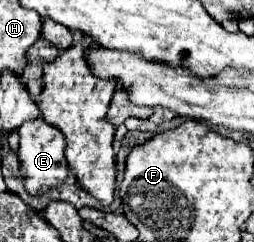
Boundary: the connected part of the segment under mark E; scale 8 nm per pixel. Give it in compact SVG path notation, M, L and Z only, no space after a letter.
M35 119L35 121L23 123L23 127L19 129L19 137L21 137L21 145L19 145L17 155L19 155L21 177L25 181L27 193L41 195L43 191L49 191L49 189L63 185L69 175L63 133L59 129L55 129L53 125L47 125L43 119Z

